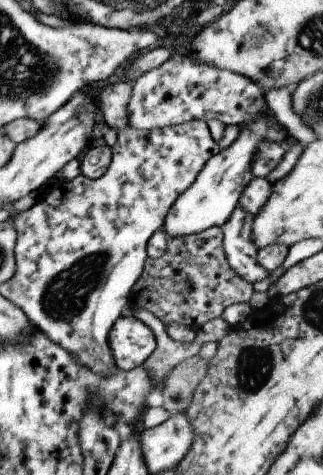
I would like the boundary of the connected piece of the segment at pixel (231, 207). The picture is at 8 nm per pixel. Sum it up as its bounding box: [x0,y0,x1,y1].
[162,110,287,237]

